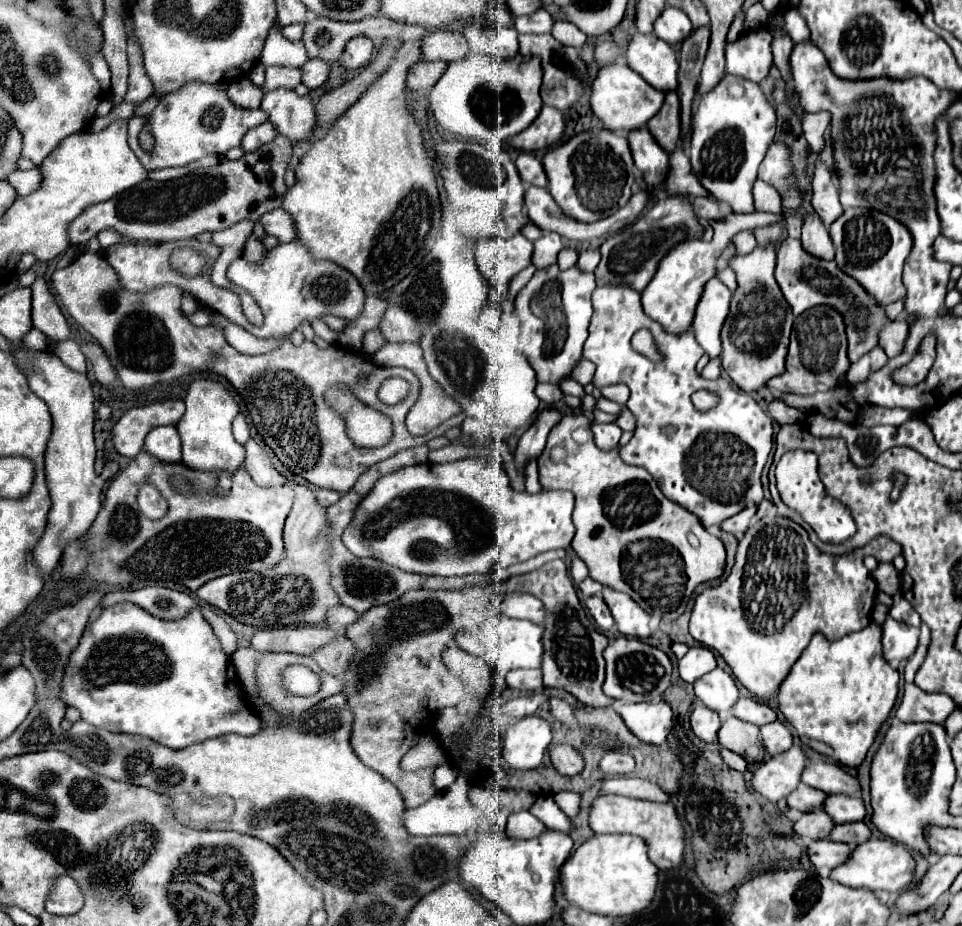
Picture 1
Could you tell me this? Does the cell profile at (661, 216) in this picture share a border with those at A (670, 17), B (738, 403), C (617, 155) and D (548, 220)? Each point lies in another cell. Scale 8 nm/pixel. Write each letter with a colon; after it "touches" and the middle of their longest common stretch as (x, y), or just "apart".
A: apart
B: touches (621, 284)
C: apart
D: touches (623, 228)

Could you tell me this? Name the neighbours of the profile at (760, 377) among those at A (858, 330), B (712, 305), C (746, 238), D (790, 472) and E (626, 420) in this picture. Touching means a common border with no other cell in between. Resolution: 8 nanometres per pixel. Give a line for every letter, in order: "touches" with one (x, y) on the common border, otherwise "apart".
A: touches (779, 286)
B: touches (724, 323)
C: touches (748, 252)
D: apart
E: apart

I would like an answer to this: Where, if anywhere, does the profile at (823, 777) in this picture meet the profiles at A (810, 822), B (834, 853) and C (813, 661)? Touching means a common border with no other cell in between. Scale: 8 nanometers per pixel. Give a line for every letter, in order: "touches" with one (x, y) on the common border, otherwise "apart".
A: apart
B: apart
C: touches (835, 761)

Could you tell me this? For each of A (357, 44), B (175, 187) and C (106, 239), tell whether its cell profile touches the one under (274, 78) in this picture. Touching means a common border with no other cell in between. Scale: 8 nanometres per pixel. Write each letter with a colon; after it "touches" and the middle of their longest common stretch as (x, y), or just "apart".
A: apart
B: apart
C: apart

